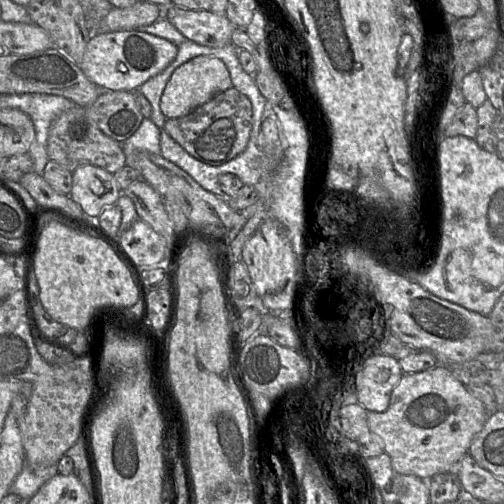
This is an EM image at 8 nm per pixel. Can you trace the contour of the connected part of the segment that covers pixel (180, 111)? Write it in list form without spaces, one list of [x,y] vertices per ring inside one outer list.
[[[199,56],[179,66],[170,77],[160,99],[160,109],[167,119],[183,117],[215,95],[232,88],[227,67],[218,58]]]

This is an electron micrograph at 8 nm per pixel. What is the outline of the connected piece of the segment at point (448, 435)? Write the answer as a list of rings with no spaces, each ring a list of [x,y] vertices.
[[[439,364],[425,371],[404,374],[391,392],[387,410],[382,413],[367,411],[366,415],[370,431],[380,441],[384,452],[390,456],[394,470],[399,474],[419,478],[431,478],[450,471],[453,464],[467,453],[472,440],[487,419],[483,403],[471,394],[447,366]]]

